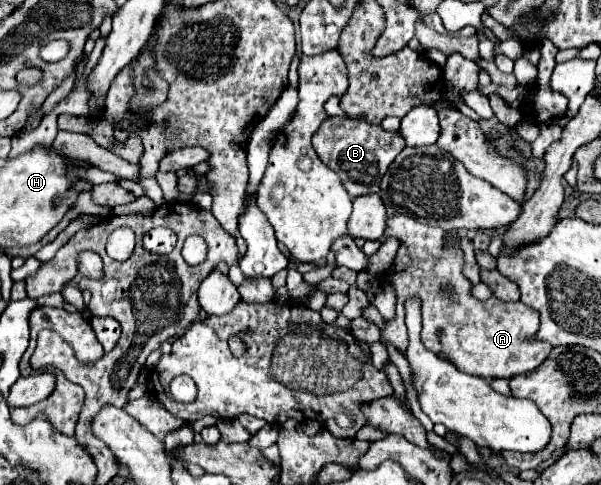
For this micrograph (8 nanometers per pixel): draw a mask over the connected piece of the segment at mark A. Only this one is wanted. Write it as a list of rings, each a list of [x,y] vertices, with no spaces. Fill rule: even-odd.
[[[390,215],[388,233],[384,237],[400,239],[396,261],[388,273],[398,295],[396,317],[392,321],[386,321],[372,305],[364,311],[364,317],[382,329],[382,343],[390,341],[396,349],[402,351],[408,347],[404,325],[404,301],[412,295],[420,295],[424,345],[428,345],[428,349],[432,349],[434,353],[446,357],[460,371],[484,379],[510,379],[540,367],[550,355],[552,345],[534,337],[540,325],[540,315],[536,313],[536,309],[520,301],[504,303],[496,297],[490,297],[488,301],[474,299],[470,295],[472,283],[462,273],[462,251],[456,245],[444,247],[444,235],[446,231],[412,221],[412,217]]]

